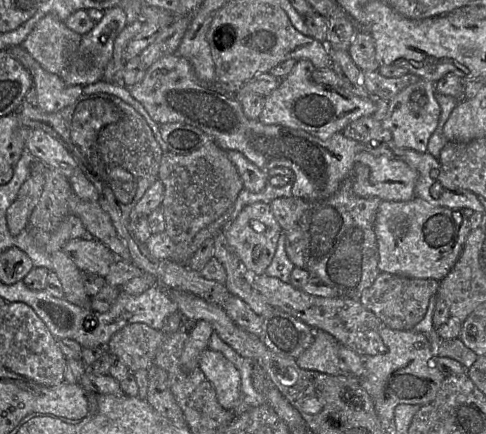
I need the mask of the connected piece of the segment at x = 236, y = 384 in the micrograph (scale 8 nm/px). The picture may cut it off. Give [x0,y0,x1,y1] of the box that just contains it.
[198,349,240,410]

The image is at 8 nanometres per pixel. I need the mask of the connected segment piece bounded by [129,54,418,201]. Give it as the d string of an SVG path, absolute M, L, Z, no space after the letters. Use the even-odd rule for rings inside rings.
M173 54L161 57L147 68L143 80L129 88L129 93L141 103L151 119L159 125L182 123L198 128L208 134L221 149L236 150L265 171L278 166L290 168L294 173L291 196L305 201L327 198L337 192L346 178L351 178L353 192L358 197L378 197L383 201L408 201L415 197L414 188L418 173L405 162L392 160L386 156L375 156L364 144L345 137L343 132L321 140L303 130L280 125L265 125L258 120L248 119L236 99L234 87L222 85L219 82L206 83L199 80L189 61Z

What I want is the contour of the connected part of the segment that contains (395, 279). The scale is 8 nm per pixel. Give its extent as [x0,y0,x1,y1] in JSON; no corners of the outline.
[358,272,439,331]

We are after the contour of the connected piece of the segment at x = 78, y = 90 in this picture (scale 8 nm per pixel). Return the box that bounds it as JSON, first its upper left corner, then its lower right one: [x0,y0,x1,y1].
[4,46,83,112]

